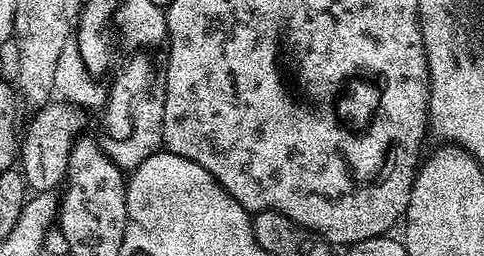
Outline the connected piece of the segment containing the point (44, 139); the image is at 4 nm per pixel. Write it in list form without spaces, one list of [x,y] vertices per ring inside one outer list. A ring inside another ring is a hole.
[[[52,100],[37,109],[33,116],[32,123],[25,130],[23,127],[18,142],[18,166],[28,181],[29,191],[41,194],[47,190],[55,191],[65,181],[70,152],[76,139],[81,137],[83,130],[80,129],[84,126],[86,114],[74,103]]]

